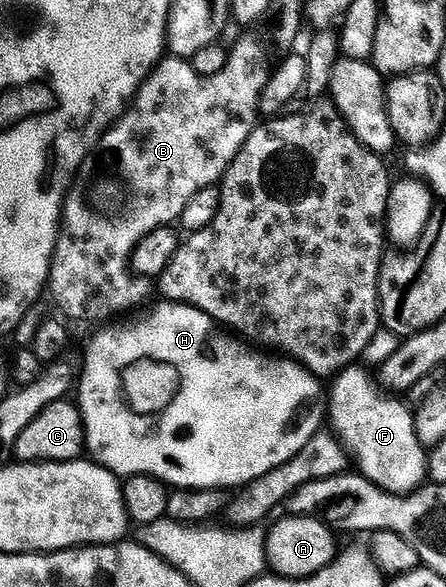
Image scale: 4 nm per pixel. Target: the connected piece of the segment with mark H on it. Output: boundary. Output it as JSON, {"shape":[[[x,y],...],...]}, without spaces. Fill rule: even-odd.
{"shape":[[[165,300],[159,301],[159,306],[155,310],[147,312],[143,318],[138,318],[135,322],[130,322],[127,326],[114,326],[118,324],[107,325],[94,340],[94,343],[90,346],[90,351],[86,354],[86,367],[80,370],[80,381],[76,386],[76,394],[78,392],[78,398],[76,397],[76,405],[82,412],[82,423],[86,425],[86,450],[89,457],[98,465],[103,466],[106,470],[109,470],[111,474],[115,476],[121,476],[123,479],[134,478],[138,474],[147,474],[150,478],[158,478],[161,482],[165,482],[167,487],[181,488],[183,490],[203,490],[204,488],[241,488],[246,485],[247,482],[256,480],[260,476],[264,476],[268,472],[272,472],[272,468],[276,468],[280,464],[284,464],[288,460],[292,460],[292,456],[296,456],[296,452],[300,452],[300,448],[304,448],[304,444],[308,444],[308,440],[312,440],[314,434],[319,433],[321,422],[324,422],[324,386],[322,386],[317,377],[311,374],[305,366],[285,357],[285,356],[273,356],[269,358],[269,353],[259,352],[253,345],[247,344],[245,341],[239,340],[233,333],[227,332],[223,327],[219,326],[213,318],[209,318],[204,312],[200,312],[196,308],[191,306],[185,306],[183,302],[167,302]]]}

